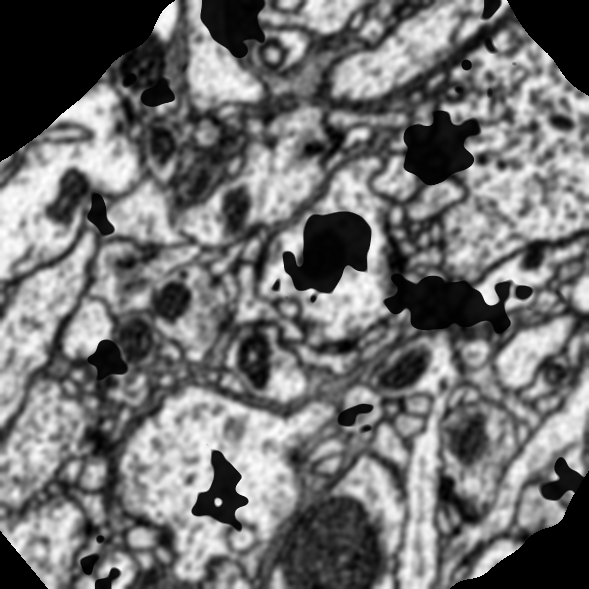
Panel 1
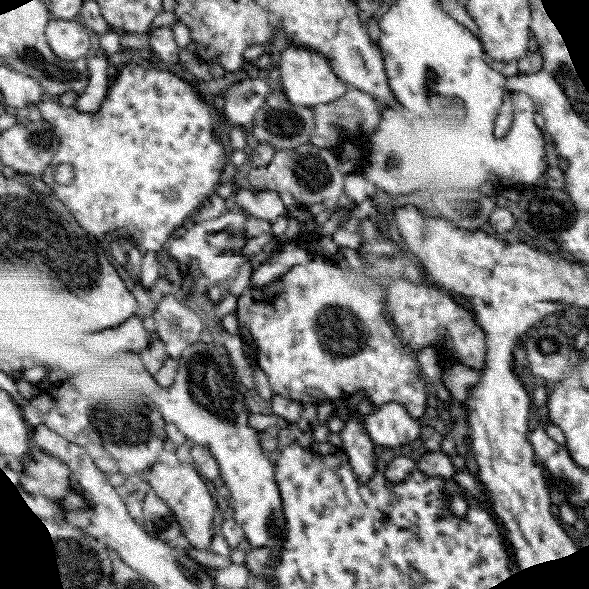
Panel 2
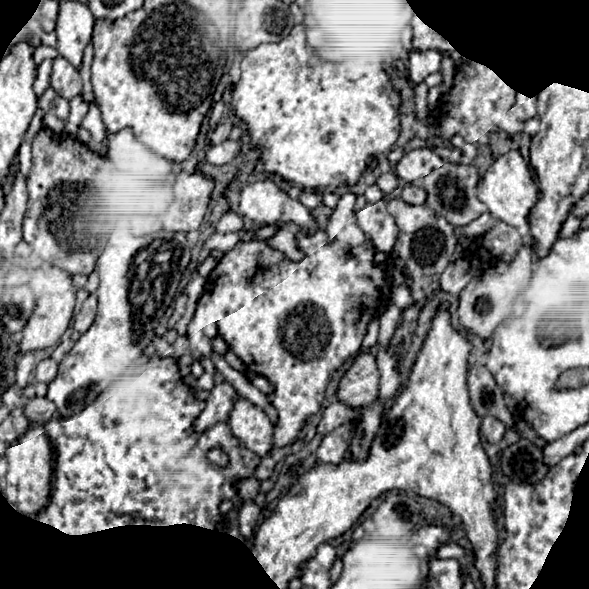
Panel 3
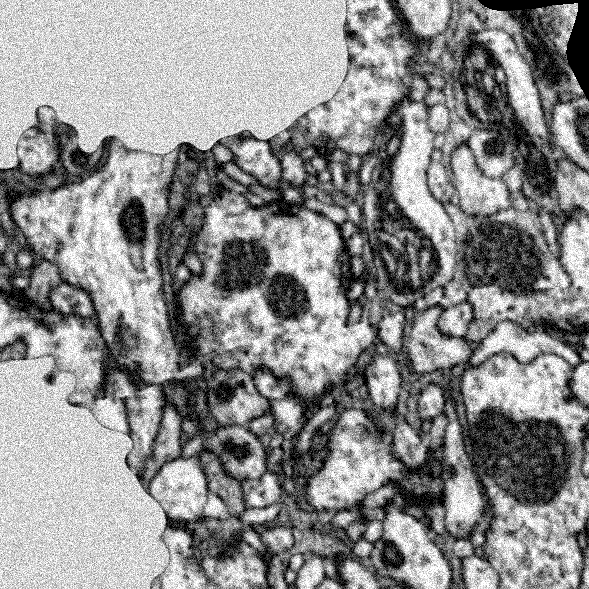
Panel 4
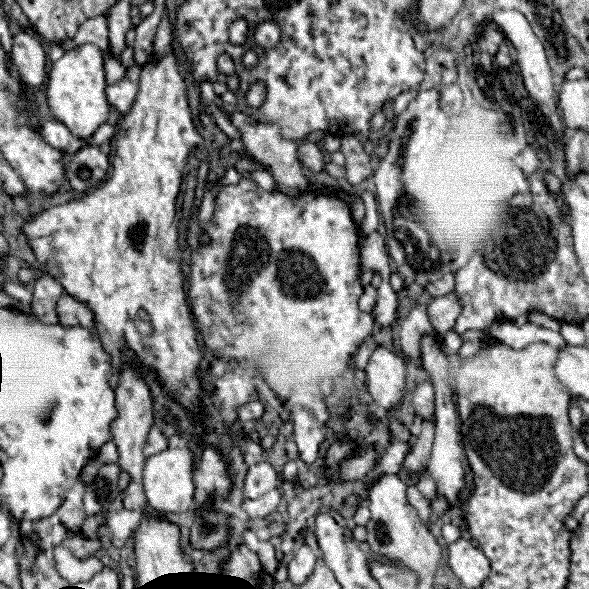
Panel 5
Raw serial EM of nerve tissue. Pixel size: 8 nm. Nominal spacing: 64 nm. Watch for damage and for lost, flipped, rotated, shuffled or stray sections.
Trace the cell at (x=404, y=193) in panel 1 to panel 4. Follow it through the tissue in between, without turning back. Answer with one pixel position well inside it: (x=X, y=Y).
(x=253, y=157)

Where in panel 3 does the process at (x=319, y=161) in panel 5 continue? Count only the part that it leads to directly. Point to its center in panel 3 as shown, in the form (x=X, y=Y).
(x=220, y=402)

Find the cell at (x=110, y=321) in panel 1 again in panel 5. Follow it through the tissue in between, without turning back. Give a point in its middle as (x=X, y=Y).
(x=168, y=477)

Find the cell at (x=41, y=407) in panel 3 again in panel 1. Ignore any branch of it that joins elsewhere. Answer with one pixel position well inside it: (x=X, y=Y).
(x=567, y=272)

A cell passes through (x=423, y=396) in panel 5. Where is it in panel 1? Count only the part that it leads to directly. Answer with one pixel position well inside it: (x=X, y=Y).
(x=329, y=448)

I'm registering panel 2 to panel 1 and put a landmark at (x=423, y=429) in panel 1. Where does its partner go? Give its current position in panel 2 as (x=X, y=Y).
(x=143, y=381)

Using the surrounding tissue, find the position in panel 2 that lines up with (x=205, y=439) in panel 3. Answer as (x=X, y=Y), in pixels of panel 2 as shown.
(x=378, y=469)

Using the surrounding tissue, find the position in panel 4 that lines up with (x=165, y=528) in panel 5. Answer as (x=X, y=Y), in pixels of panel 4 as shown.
(x=171, y=541)

